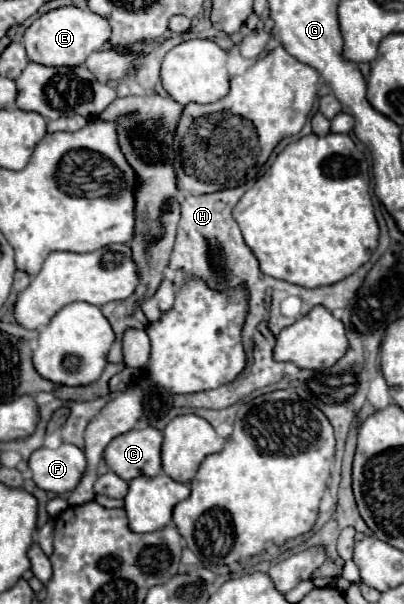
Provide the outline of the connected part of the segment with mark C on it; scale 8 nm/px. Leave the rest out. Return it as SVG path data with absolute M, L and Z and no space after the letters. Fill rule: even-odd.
M137 427L117 435L105 449L105 463L121 479L131 481L141 475L161 473L161 431L153 427Z

